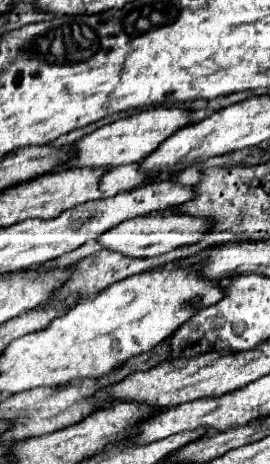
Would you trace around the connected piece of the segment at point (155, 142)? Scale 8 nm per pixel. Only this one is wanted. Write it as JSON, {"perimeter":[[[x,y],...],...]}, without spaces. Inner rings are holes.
{"perimeter":[[[156,107],[148,111],[134,113],[130,117],[118,119],[114,123],[108,123],[94,133],[82,137],[82,141],[76,143],[78,153],[72,157],[74,167],[102,167],[102,165],[126,165],[132,161],[140,161],[154,153],[160,143],[164,143],[170,135],[174,135],[178,129],[188,125],[192,121],[192,111],[180,109],[180,107]]]}

